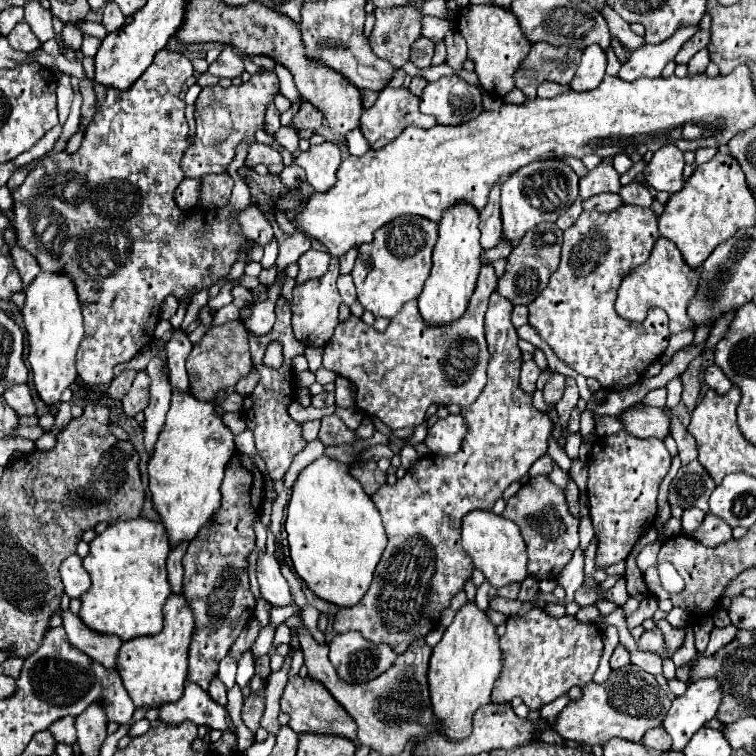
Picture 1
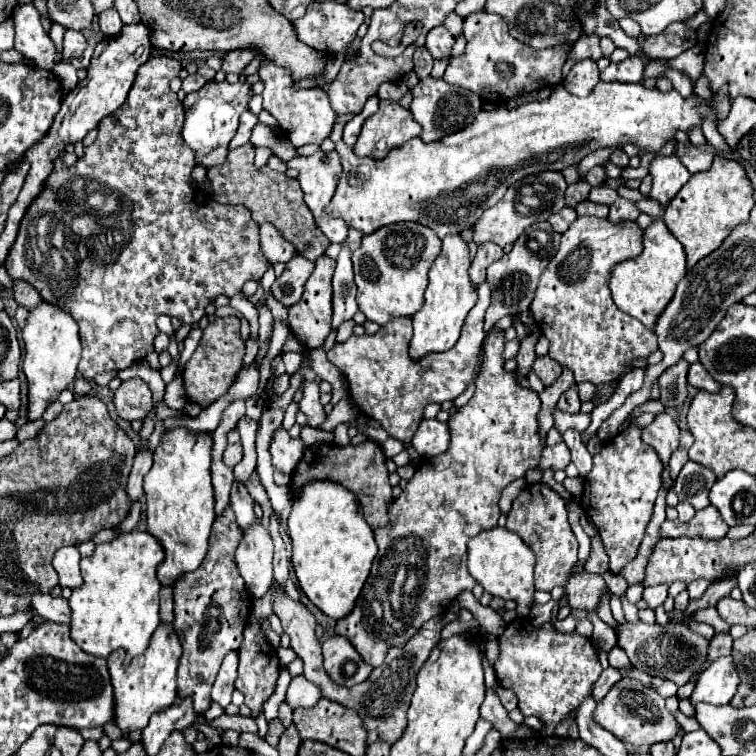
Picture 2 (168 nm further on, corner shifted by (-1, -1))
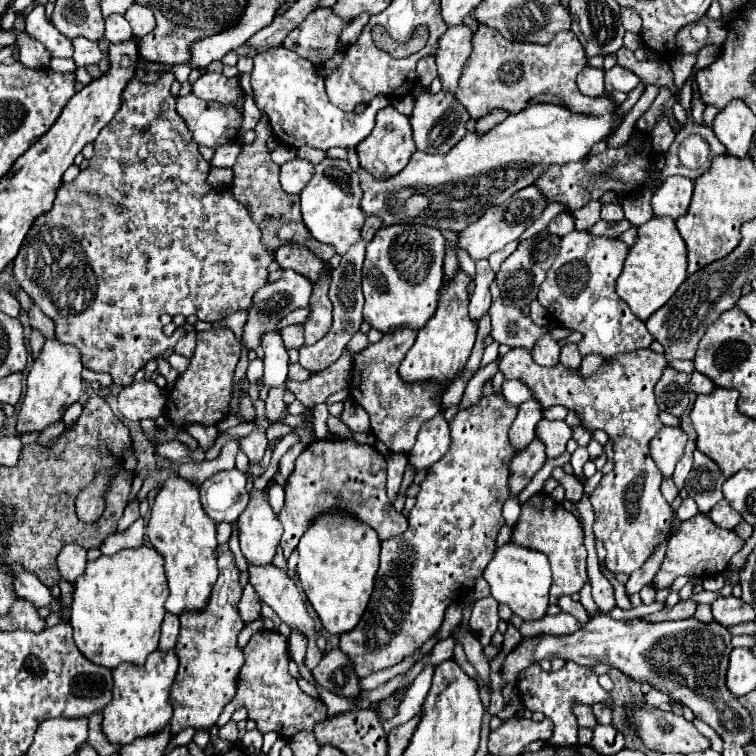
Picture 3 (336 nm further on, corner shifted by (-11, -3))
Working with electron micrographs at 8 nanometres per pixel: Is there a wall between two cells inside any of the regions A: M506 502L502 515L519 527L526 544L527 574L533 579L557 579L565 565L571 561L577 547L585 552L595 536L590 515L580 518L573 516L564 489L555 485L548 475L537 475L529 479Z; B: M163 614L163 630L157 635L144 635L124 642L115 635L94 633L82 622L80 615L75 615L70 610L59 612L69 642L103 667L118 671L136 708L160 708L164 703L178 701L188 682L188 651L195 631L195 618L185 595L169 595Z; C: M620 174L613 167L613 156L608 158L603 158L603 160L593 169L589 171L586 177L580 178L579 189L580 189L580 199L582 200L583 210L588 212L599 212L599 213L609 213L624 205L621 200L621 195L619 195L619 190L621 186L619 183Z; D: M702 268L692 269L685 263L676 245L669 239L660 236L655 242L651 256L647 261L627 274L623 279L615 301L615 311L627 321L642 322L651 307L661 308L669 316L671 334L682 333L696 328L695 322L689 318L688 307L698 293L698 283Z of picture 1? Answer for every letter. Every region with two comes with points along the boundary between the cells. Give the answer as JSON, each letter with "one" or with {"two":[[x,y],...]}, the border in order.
{"A":{"two":[[579,518],[577,527],[579,545]]},"B":{"two":[[123,641],[117,652],[118,670]]},"C":{"two":[[617,192],[600,192],[582,201]]},"D":"one"}

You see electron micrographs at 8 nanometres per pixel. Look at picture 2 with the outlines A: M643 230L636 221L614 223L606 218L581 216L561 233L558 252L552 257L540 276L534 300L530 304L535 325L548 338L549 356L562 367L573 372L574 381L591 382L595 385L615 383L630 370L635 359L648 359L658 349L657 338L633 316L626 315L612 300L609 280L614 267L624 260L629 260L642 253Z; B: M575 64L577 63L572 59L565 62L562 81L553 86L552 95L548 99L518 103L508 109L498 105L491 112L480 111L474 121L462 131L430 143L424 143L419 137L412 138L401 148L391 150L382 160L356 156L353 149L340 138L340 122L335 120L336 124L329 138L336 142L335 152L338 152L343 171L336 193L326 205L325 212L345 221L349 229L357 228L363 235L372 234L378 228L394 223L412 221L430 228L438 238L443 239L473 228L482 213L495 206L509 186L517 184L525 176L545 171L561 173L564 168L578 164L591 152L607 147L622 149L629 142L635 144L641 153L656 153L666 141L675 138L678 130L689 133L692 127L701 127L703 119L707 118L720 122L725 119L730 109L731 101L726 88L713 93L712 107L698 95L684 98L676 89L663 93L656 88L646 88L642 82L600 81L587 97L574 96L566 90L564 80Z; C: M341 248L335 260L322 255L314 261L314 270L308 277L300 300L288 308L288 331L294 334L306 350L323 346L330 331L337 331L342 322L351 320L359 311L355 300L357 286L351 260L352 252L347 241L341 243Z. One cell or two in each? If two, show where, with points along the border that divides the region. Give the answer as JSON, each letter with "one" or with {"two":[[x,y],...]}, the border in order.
{"A":"one","B":"one","C":{"two":[[335,259],[334,271],[330,280],[332,289],[331,330]]}}

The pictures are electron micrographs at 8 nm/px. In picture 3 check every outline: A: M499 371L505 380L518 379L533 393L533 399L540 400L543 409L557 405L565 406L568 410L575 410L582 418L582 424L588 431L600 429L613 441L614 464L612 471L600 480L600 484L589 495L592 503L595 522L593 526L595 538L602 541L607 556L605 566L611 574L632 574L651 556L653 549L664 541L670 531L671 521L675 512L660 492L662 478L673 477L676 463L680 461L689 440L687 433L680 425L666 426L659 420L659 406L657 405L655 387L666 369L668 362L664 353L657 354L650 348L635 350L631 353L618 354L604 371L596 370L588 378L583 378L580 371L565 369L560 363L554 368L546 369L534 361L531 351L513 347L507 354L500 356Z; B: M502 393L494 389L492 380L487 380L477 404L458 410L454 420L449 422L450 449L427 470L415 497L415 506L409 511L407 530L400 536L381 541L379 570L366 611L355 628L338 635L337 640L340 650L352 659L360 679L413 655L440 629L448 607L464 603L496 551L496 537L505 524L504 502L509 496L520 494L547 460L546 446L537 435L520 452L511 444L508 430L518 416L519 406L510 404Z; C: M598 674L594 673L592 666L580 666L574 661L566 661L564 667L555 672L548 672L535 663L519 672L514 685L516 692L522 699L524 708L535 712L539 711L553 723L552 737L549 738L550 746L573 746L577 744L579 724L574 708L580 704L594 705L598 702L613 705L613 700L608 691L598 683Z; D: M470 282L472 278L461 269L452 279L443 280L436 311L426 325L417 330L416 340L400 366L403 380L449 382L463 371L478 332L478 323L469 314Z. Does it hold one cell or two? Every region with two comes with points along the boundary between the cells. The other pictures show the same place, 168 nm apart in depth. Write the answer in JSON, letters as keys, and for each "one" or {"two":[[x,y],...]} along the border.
{"A":{"two":[[662,425],[651,438],[648,449],[653,462],[663,476]]},"B":{"two":[[519,453],[510,462],[510,478],[508,481],[510,495]]},"C":"one","D":"one"}

